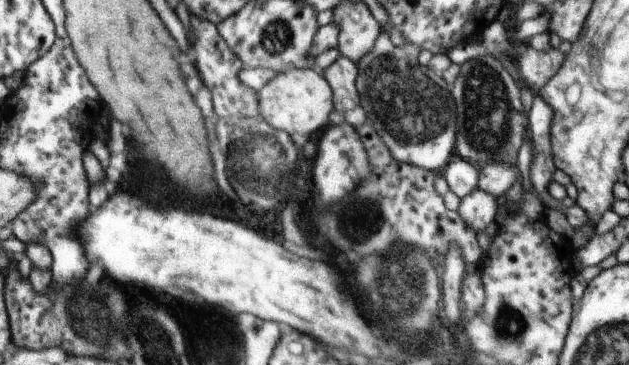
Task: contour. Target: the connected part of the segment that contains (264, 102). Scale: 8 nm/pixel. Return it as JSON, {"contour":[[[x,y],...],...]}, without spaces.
{"contour":[[[292,68],[278,73],[257,94],[262,118],[272,128],[286,132],[300,148],[306,145],[306,140],[310,140],[314,132],[325,130],[331,124],[330,114],[334,109],[332,88],[318,68]]]}

